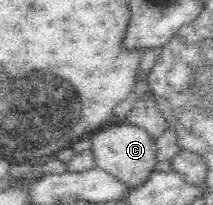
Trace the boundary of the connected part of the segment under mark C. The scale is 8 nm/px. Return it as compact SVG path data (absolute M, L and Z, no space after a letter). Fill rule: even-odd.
M112 121L96 131L91 138L96 166L114 174L128 186L138 188L144 185L148 177L157 170L159 161L156 138L142 126Z

